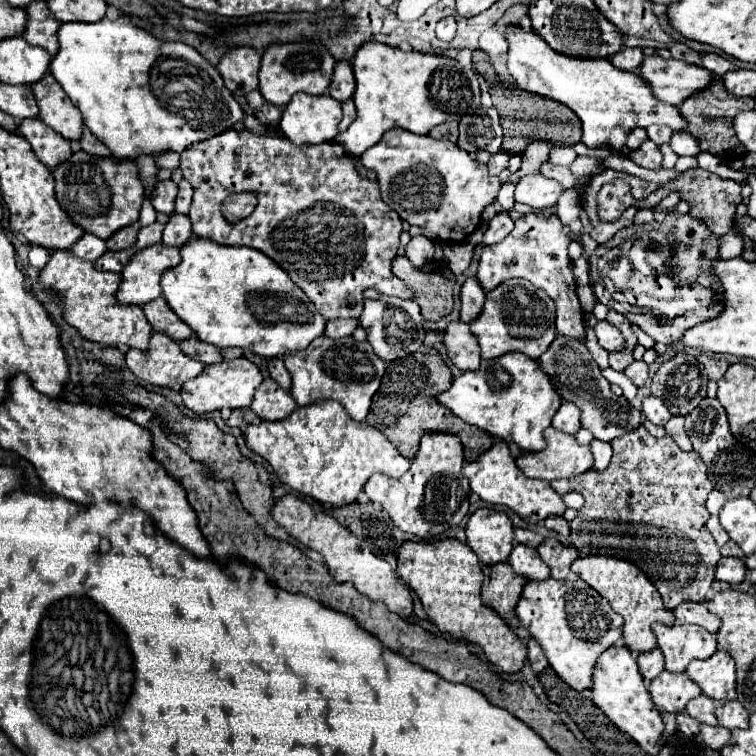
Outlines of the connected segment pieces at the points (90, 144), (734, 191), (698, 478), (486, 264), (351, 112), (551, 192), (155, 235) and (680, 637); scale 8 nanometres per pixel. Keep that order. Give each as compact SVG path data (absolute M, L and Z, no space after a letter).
M87 127L83 129L83 135L81 135L79 143L81 143L81 149L91 153L91 155L97 155L97 157L109 157L111 155L111 151Z
M687 169L685 173L681 173L679 177L667 181L665 185L661 185L657 191L653 191L649 197L643 199L641 207L655 207L661 199L665 199L671 193L679 193L681 201L687 201L691 211L689 215L693 215L693 219L701 219L701 223L705 223L709 227L709 231L713 231L713 235L725 235L731 231L731 223L735 217L735 209L741 203L741 185L731 181L731 179L721 179L711 171L705 169Z
M637 427L637 431L629 431L623 437L613 439L611 447L613 459L605 471L585 471L573 479L557 479L551 483L561 495L577 491L585 497L583 509L571 521L573 545L583 557L609 555L637 565L657 587L667 609L675 609L685 601L705 601L707 591L715 581L715 567L721 559L719 547L705 527L709 519L705 499L713 489L705 463L695 451L681 451L669 435L657 439L649 435L645 427Z
M533 211L515 221L515 229L505 241L497 245L487 245L481 251L477 279L485 291L495 289L499 283L523 277L535 287L547 291L547 295L557 305L557 333L567 337L581 337L585 331L583 313L575 295L575 279L571 271L571 259L567 255L567 245L571 243L569 229L561 225L559 217L543 217L541 211Z
M347 99L347 101L343 103L343 119L341 119L341 123L339 123L339 133L347 131L347 127L353 123L355 115L357 115L357 113L355 113L355 105L353 105L351 99Z
M535 173L535 175L521 179L521 183L517 183L515 201L525 203L533 209L555 207L563 191L565 189L555 179L547 179L541 173Z
M153 223L149 227L141 227L139 235L137 235L137 249L143 249L143 247L159 243L161 241L161 231L163 231L161 223Z
M651 625L657 645L665 655L665 669L683 673L693 659L707 659L717 651L715 635L699 625Z

